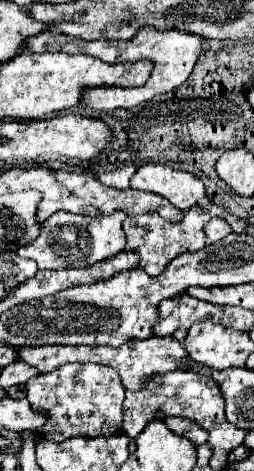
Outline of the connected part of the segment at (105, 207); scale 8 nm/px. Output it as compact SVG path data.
M57 173L57 179L71 187L73 193L83 195L83 197L93 197L93 205L103 213L103 215L113 215L115 211L123 211L127 215L137 215L137 213L159 213L167 221L181 221L185 217L185 211L177 209L175 205L167 203L167 199L155 195L155 193L145 193L137 189L113 189L103 183L99 183L95 177L93 179L83 179L83 175L73 175L73 173Z

